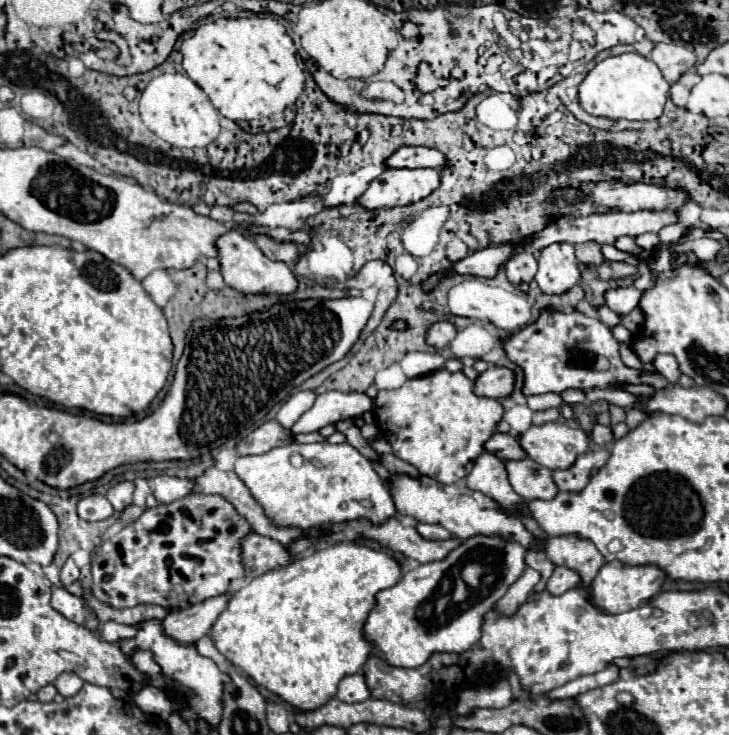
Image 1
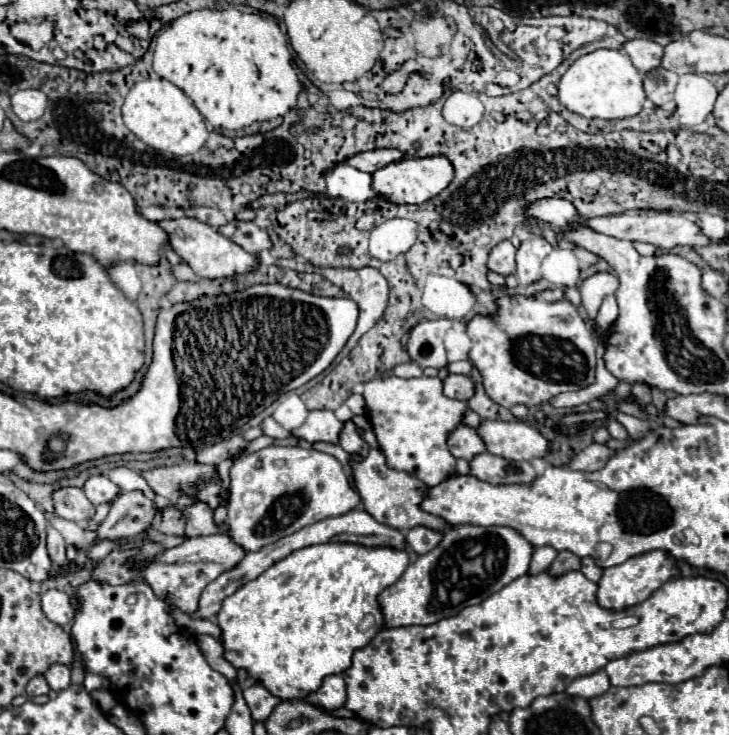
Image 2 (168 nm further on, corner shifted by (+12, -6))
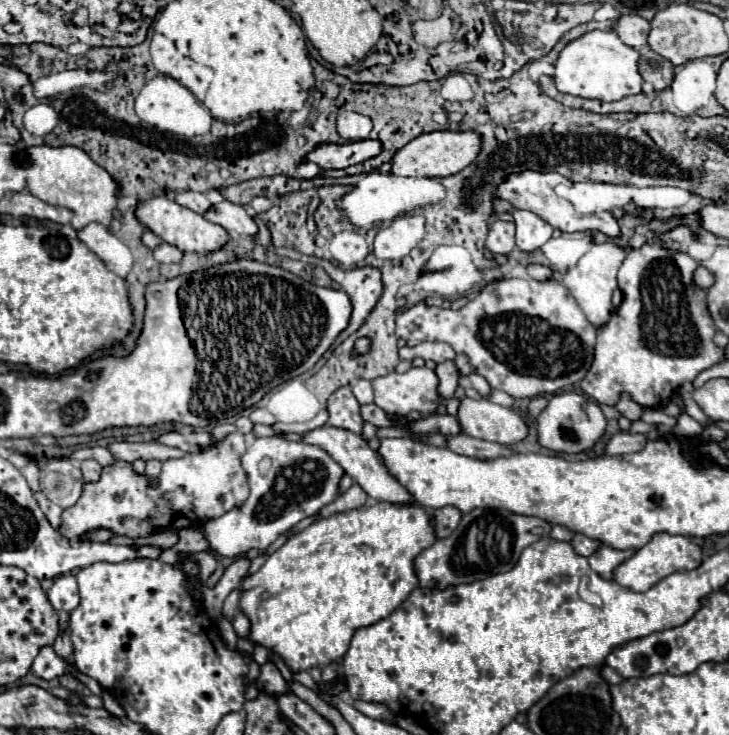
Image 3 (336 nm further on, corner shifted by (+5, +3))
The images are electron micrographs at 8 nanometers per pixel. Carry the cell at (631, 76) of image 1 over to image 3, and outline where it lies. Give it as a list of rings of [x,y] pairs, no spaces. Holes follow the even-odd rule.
[[[595,30],[589,32],[563,48],[559,60],[555,62],[555,84],[557,90],[571,96],[593,98],[601,102],[619,102],[627,96],[641,94],[643,78],[637,70],[639,52],[623,44],[617,32]]]

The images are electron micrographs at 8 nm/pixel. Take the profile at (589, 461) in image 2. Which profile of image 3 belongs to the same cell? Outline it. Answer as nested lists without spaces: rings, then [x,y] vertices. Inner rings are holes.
[[[613,434],[609,438],[609,442],[605,444],[605,454],[607,456],[621,456],[621,454],[631,454],[631,452],[637,452],[639,448],[643,448],[645,444],[645,436],[643,434]]]

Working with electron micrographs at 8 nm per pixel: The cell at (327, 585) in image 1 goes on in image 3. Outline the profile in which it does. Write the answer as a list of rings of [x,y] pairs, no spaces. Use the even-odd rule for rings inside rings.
[[[379,502],[371,508],[349,510],[321,518],[305,530],[293,534],[279,550],[267,556],[265,564],[241,582],[239,608],[251,620],[249,640],[283,658],[287,668],[297,674],[301,670],[323,668],[345,656],[355,630],[373,626],[391,616],[391,612],[417,586],[413,558],[435,542],[431,520],[423,506],[395,506]]]

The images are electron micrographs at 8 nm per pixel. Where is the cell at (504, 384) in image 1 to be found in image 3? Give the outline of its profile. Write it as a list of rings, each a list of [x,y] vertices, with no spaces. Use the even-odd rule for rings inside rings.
[[[441,362],[437,364],[435,368],[437,376],[439,376],[439,394],[443,398],[451,398],[459,386],[459,378],[461,378],[461,372],[459,368],[455,366],[455,362]]]

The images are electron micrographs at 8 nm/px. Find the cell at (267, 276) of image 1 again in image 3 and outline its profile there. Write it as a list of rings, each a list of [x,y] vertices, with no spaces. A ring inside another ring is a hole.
[[[153,198],[153,200],[141,202],[137,206],[137,218],[147,228],[151,228],[163,242],[173,244],[183,252],[213,254],[213,252],[219,252],[221,248],[225,248],[227,242],[231,240],[229,232],[225,228],[209,222],[205,216],[201,216],[201,214],[197,214],[185,206],[179,206],[175,200],[167,200],[167,198]]]

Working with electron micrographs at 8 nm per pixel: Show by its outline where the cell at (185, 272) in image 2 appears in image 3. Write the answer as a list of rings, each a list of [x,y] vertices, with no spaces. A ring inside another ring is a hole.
[[[161,244],[153,250],[153,256],[157,262],[161,264],[177,264],[183,260],[183,252],[177,248],[177,246],[171,246],[171,244]]]

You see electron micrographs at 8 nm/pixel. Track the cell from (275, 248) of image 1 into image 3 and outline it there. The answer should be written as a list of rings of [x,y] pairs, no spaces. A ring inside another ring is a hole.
[[[229,200],[211,206],[211,210],[205,214],[205,218],[211,220],[213,224],[223,226],[231,234],[255,236],[259,232],[255,218],[241,204],[233,204]]]

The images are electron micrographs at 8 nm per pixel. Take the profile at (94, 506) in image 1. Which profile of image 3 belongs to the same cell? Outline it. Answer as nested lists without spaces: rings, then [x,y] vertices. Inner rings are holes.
[[[51,460],[41,470],[41,492],[61,508],[71,508],[79,500],[83,486],[81,468],[69,460]]]

